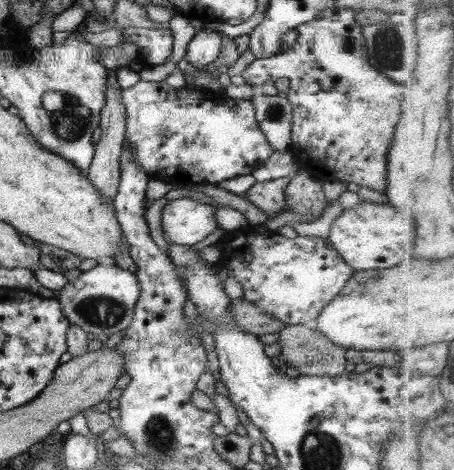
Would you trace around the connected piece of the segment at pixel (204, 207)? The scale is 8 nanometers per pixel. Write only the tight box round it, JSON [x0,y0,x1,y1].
[162,197,219,246]

